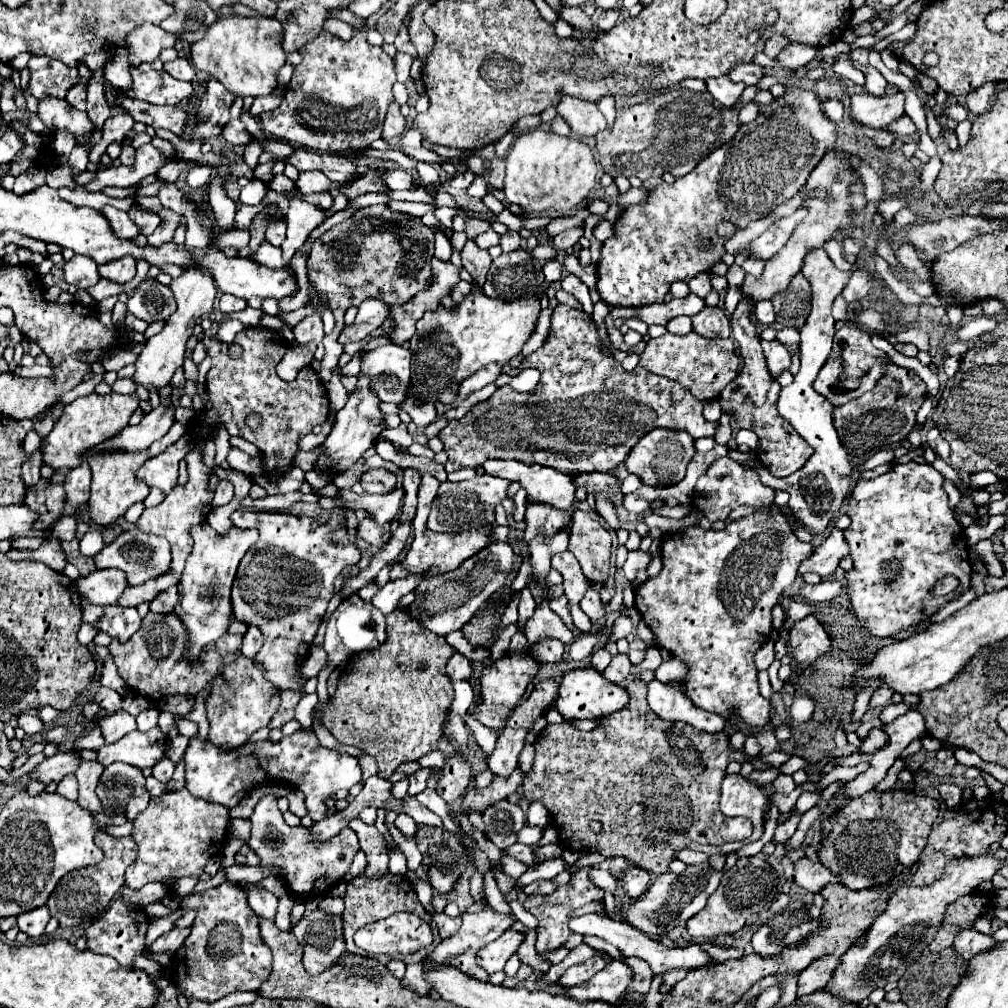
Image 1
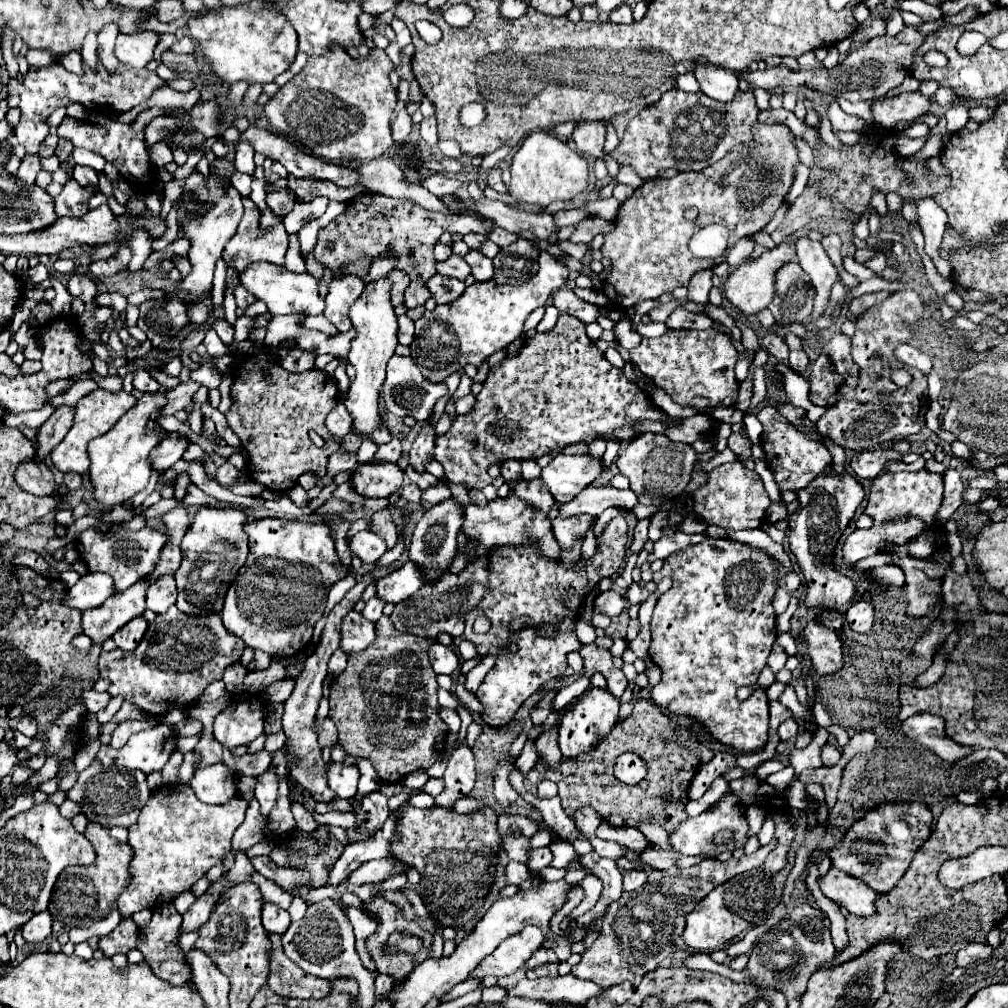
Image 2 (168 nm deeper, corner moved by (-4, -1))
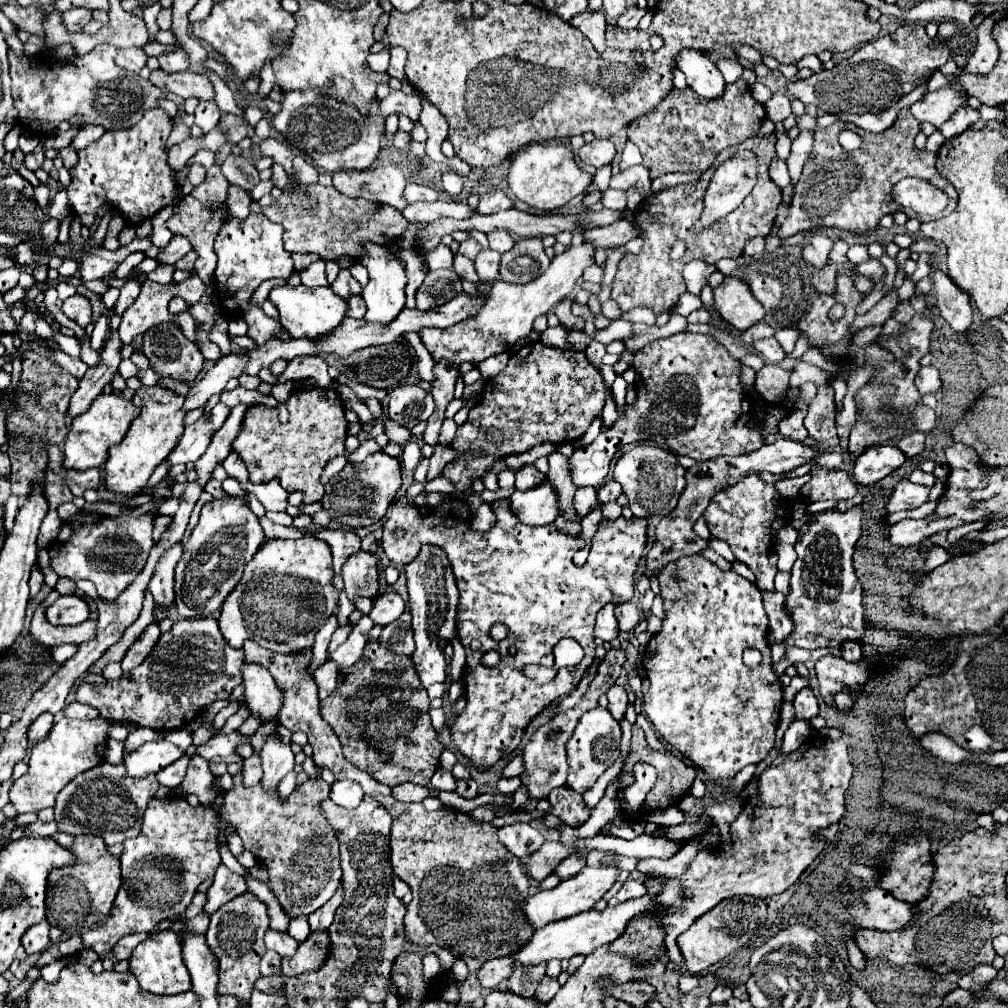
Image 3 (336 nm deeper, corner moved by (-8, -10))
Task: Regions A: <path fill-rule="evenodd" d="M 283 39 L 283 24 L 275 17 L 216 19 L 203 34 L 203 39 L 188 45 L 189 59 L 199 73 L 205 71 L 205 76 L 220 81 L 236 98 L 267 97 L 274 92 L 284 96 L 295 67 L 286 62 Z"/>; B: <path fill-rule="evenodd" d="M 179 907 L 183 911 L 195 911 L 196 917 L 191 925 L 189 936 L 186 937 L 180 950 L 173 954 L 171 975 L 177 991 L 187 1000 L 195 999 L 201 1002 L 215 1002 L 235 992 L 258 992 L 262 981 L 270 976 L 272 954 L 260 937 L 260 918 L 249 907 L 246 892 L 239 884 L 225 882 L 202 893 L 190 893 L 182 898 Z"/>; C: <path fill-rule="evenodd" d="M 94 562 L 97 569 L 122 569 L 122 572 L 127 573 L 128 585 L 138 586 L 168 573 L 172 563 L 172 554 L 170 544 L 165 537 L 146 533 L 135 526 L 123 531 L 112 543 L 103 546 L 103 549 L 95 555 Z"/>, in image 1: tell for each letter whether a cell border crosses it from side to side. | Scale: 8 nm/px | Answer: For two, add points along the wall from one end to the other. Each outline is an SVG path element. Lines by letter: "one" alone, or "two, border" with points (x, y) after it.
A: two, border (286, 62), (276, 74), (277, 84), (275, 91)
B: one
C: one

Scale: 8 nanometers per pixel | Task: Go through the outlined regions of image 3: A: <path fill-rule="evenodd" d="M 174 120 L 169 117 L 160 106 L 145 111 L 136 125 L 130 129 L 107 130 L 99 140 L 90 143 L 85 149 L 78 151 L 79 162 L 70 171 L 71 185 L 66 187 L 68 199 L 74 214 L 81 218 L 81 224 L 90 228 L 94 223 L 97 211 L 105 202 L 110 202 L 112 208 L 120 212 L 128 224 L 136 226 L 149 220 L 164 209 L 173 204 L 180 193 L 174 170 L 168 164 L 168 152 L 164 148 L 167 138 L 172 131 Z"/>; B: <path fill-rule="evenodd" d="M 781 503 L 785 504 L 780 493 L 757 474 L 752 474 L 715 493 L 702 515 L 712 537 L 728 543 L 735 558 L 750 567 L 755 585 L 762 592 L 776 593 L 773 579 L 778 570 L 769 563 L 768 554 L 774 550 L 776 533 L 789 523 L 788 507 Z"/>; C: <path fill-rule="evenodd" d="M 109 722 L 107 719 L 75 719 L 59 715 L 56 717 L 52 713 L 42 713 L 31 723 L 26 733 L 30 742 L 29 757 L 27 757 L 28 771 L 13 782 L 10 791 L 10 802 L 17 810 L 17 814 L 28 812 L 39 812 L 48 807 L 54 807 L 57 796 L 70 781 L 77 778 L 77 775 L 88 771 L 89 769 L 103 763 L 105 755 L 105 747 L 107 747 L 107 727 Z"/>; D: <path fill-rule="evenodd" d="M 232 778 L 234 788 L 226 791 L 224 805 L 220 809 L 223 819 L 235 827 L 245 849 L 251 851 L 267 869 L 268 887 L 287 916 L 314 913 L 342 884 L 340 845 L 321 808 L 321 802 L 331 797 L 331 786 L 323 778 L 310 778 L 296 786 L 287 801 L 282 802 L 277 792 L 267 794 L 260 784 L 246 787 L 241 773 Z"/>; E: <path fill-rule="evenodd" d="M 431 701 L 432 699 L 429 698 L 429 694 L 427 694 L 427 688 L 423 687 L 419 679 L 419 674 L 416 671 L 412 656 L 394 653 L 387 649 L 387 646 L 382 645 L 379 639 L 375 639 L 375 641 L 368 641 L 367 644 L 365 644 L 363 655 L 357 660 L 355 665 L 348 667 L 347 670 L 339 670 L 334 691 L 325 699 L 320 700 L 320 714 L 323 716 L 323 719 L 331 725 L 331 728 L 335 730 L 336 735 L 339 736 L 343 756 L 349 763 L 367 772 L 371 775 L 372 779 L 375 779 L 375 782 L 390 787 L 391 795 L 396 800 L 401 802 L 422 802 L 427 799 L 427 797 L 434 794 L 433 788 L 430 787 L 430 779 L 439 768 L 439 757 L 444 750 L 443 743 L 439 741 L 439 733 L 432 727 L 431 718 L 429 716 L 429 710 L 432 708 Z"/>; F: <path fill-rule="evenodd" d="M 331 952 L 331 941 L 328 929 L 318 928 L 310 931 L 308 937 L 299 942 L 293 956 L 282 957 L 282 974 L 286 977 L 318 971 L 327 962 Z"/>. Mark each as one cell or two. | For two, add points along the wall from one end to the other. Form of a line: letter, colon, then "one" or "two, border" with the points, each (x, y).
A: one
B: one
C: two, border (55, 718), (52, 727), (45, 737), (31, 745)
D: one
E: two, border (429, 787), (413, 782), (401, 782), (390, 788)
F: one

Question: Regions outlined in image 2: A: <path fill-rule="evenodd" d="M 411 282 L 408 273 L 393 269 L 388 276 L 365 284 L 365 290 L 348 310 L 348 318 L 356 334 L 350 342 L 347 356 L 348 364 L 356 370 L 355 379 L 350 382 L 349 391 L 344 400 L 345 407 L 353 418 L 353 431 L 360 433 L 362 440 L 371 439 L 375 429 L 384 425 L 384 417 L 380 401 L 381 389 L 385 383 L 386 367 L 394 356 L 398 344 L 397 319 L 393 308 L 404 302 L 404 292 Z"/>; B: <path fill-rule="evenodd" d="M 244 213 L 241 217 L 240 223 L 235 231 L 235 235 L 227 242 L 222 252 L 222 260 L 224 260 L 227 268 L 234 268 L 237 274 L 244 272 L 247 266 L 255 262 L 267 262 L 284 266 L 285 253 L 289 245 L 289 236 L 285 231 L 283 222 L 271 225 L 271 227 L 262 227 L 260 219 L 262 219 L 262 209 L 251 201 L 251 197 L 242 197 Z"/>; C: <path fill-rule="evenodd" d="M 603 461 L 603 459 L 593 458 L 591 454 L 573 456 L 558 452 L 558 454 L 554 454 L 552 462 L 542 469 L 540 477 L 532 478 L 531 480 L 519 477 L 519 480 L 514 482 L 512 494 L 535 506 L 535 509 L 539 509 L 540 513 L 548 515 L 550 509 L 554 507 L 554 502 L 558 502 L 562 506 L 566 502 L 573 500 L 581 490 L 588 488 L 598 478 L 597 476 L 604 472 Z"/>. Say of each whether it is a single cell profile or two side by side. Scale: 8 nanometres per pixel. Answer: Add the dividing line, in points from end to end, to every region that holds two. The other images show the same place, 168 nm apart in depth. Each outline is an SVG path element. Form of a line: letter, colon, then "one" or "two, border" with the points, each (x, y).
A: two, border (387, 276), (391, 282), (389, 294), (394, 306)
B: one
C: two, border (542, 476), (543, 483), (554, 501)

